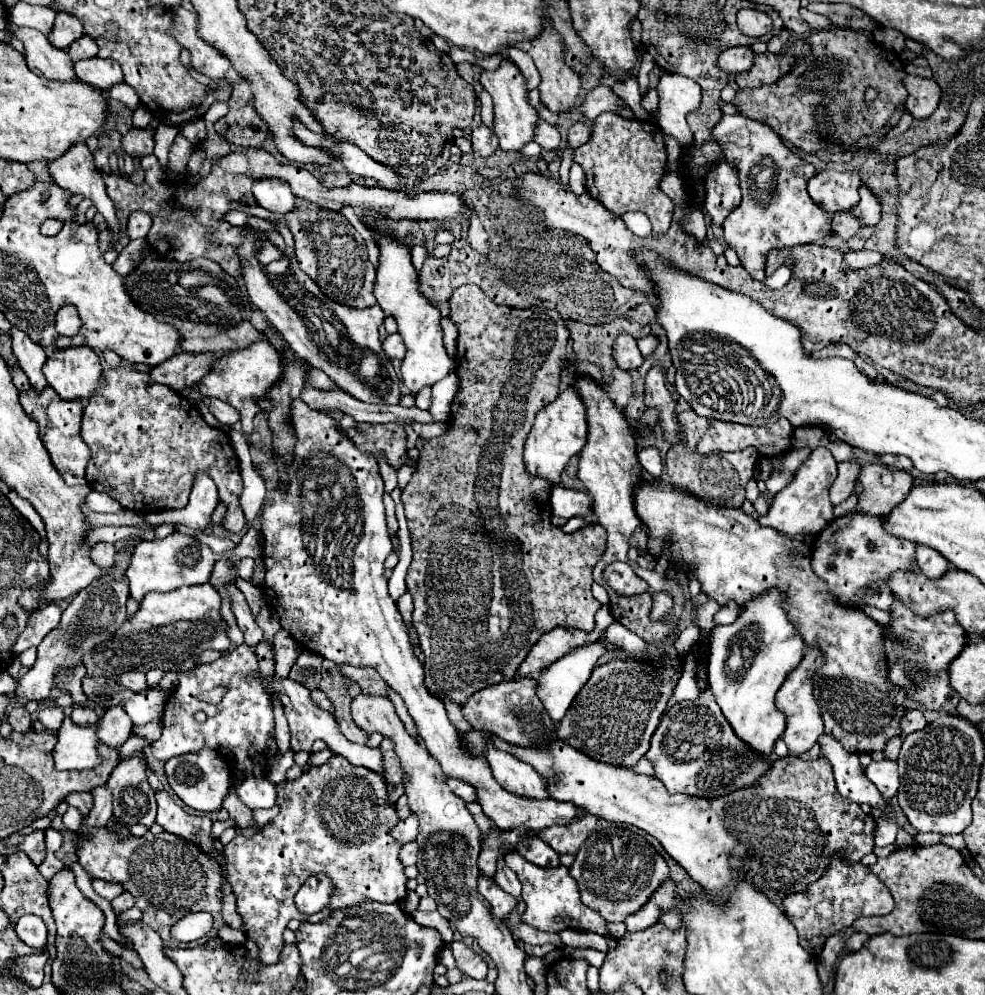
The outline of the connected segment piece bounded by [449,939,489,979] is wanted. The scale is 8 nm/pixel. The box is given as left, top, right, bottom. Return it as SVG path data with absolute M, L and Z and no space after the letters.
M453 939L449 947L451 947L451 951L453 951L453 957L455 957L455 961L457 961L457 967L459 967L465 975L469 975L469 977L473 977L473 979L485 979L489 967L487 967L487 963L485 963L485 959L483 959L481 955L477 955L477 953L475 953L469 945L465 945L465 941L461 941L461 939Z

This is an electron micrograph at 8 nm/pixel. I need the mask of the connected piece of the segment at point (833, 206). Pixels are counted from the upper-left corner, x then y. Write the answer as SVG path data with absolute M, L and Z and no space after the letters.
M821 171L809 179L807 191L829 213L853 209L859 203L861 175L857 171Z

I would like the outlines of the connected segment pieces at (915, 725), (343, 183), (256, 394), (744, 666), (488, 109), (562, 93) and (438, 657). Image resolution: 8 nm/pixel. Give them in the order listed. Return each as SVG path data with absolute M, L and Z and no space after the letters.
M907 709L907 713L901 719L901 729L905 735L909 735L913 731L921 731L925 725L927 725L927 721L923 717L923 711L919 711L919 709Z
M327 173L323 177L323 185L325 187L347 187L351 183L351 175L349 173Z
M257 341L247 349L239 349L239 351L229 351L225 357L219 359L217 365L213 365L213 369L199 381L195 383L201 393L205 397L217 397L221 401L227 401L231 407L235 407L241 415L241 425L243 425L243 433L249 435L251 433L251 419L261 411L257 407L257 399L261 399L263 395L269 393L271 387L275 387L275 383L281 381L281 373L285 367L285 359L281 353L277 353L277 349L269 343L269 341Z
M765 591L765 595L759 595L757 599L751 599L749 603L745 603L745 607L741 607L735 623L715 627L709 641L707 681L711 685L715 701L719 703L725 719L731 723L735 733L761 755L771 755L775 741L785 731L785 715L775 707L775 695L785 683L787 675L801 663L807 649L801 633L793 627L793 621L783 607L785 599L785 591Z
M487 91L479 93L479 101L481 101L481 119L485 125L493 125L493 101L487 95Z
M547 27L547 29L543 31L543 35L539 35L537 39L533 39L533 41L523 41L523 43L519 43L519 45L515 45L515 47L527 51L527 53L531 55L531 59L535 61L539 73L541 73L539 91L541 91L541 101L543 101L543 105L545 105L549 111L557 113L557 115L569 111L569 109L575 105L577 97L579 97L581 79L579 79L579 75L577 75L571 67L567 67L567 63L565 63L565 43L561 41L561 35L557 35L557 31L553 31L553 29Z
M466 284L458 287L452 294L450 300L450 317L459 327L459 339L457 339L457 373L459 373L459 393L453 399L451 407L451 431L435 437L435 439L419 439L417 441L417 451L421 457L427 457L429 463L419 463L411 481L401 493L401 501L405 505L405 515L411 531L411 543L413 543L413 561L409 565L407 573L407 589L413 595L415 611L413 611L413 627L419 633L419 647L425 655L423 669L425 669L425 687L431 691L431 695L439 697L441 701L449 699L457 705L463 705L473 693L497 685L501 681L511 681L517 673L517 667L529 653L529 649L537 643L537 639L547 633L553 627L575 627L583 631L593 631L595 621L593 615L601 607L601 603L591 595L591 585L593 585L593 567L601 559L607 547L607 535L601 525L589 525L583 527L571 535L563 533L559 527L553 527L549 521L551 507L549 507L549 493L553 489L553 483L537 479L535 475L529 475L525 471L525 461L523 461L523 447L525 439L529 437L529 431L533 427L535 415L541 407L551 403L559 395L559 385L561 385L561 371L565 369L569 361L569 329L557 309L545 309L539 305L527 307L527 309L517 309L517 307L505 307L505 305L495 305L489 301L487 295L477 285Z

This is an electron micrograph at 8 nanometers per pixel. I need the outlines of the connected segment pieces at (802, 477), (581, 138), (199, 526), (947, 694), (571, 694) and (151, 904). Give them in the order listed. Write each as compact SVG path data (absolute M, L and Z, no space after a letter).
M817 447L811 451L809 459L797 469L793 481L775 495L775 501L765 517L759 517L759 523L765 527L773 527L785 535L803 535L813 533L817 535L825 529L833 519L833 505L829 501L829 487L837 477L837 463L829 449Z
M575 123L575 125L569 129L569 143L577 149L577 147L581 147L583 143L589 141L589 135L591 135L591 123Z
M197 471L187 507L177 509L177 511L147 513L145 519L155 525L161 525L161 523L177 525L179 523L179 525L187 525L191 529L203 531L211 523L211 513L213 513L217 501L219 501L217 485L213 483L213 479L209 479L207 471Z
M897 599L889 607L893 621L885 625L885 655L889 659L889 679L901 685L909 697L925 705L925 709L953 713L957 701L961 699L957 691L949 685L947 667L957 657L957 653L967 643L965 629L957 623L951 611L943 611L929 619L923 619L903 607Z
M595 641L591 645L585 645L585 647L577 647L577 649L571 649L565 657L561 657L559 661L555 661L553 665L547 667L547 671L539 677L539 689L537 689L537 695L539 699L545 703L545 709L547 713L551 715L553 721L561 721L561 717L567 713L571 701L575 699L575 695L579 693L579 689L587 683L591 671L593 671L593 665L597 663L597 659L605 653L605 645L603 641Z
M103 827L101 831L93 831L93 835L91 835L89 839L83 839L83 841L79 843L79 847L77 847L77 857L79 857L81 867L83 867L85 871L89 871L91 877L105 879L105 881L115 881L115 883L123 883L123 889L129 891L131 895L135 895L135 905L137 905L137 907L141 909L141 913L143 913L143 917L139 919L139 923L145 923L145 925L153 927L153 931L159 933L159 937L163 939L165 947L169 947L169 949L171 949L171 937L169 937L169 929L171 929L171 925L175 925L179 919L183 919L183 917L189 915L189 913L195 913L195 911L207 911L207 913L213 915L213 929L209 931L209 937L217 937L217 935L219 935L219 929L225 925L225 921L221 919L221 875L219 875L219 863L213 863L213 861L217 861L217 859L211 857L209 853L201 851L201 847L197 847L195 843L189 843L189 841L185 841L185 839L173 835L173 833L167 833L167 831L163 831L159 837L153 837L153 839L145 839L145 835L143 835L143 837L129 835L129 837L125 839L125 837L119 837L115 831Z

